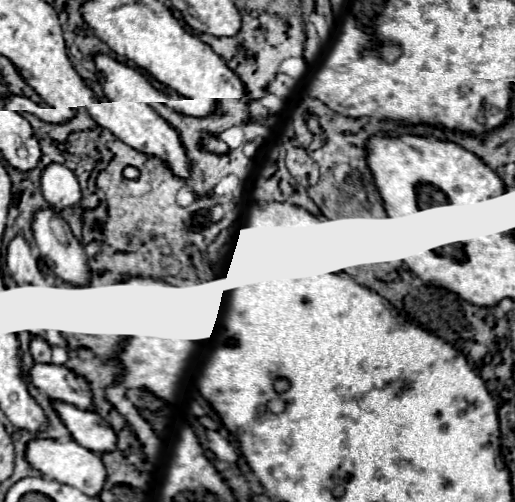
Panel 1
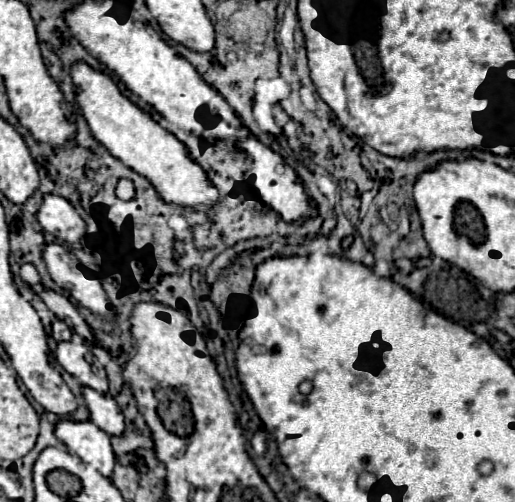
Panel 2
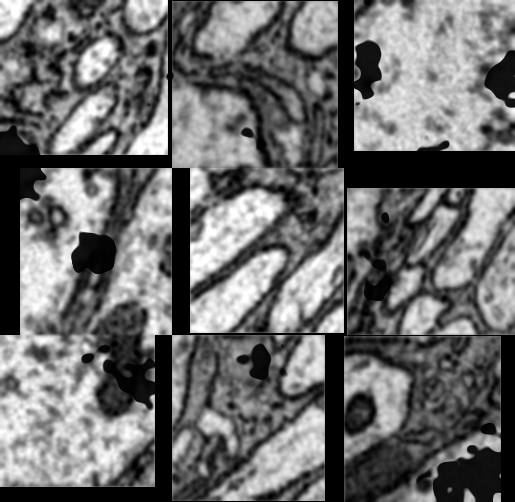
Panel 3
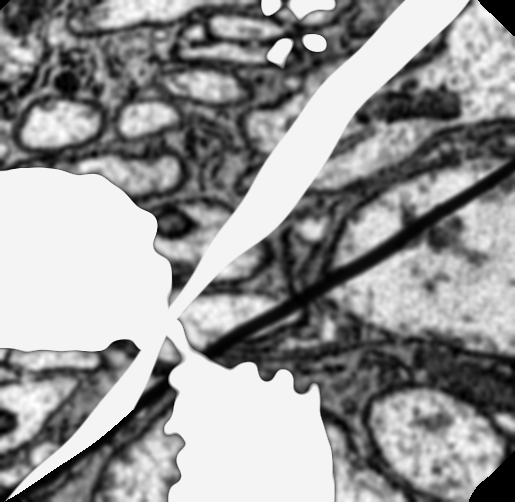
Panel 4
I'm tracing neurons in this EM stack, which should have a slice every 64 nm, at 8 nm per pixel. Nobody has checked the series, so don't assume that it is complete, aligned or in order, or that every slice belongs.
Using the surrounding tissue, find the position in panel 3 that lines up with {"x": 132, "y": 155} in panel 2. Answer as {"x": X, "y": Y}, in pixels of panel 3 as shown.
{"x": 224, "y": 321}

